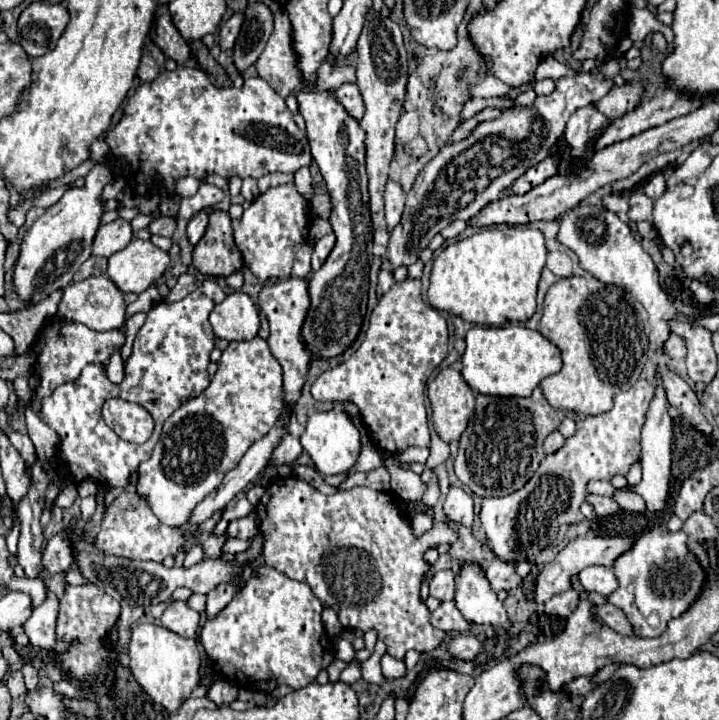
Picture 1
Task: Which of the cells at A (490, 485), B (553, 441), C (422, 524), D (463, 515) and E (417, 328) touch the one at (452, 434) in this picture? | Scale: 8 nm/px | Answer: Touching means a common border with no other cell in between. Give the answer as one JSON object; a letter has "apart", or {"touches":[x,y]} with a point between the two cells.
{"A":{"touches":[470,419]},"B":"apart","C":"apart","D":"apart","E":{"touches":[427,405]}}

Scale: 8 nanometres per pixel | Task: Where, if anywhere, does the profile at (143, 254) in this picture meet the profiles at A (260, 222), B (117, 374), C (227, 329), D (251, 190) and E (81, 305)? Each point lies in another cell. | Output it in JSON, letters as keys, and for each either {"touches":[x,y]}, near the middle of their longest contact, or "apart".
{"A":"apart","B":"apart","C":"apart","D":"apart","E":{"touches":[114,284]}}

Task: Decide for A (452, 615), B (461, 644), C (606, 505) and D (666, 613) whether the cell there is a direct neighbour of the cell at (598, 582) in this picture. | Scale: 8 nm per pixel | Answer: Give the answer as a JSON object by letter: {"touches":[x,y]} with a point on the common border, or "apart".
{"A":"apart","B":"apart","C":"apart","D":{"touches":[616,580]}}

